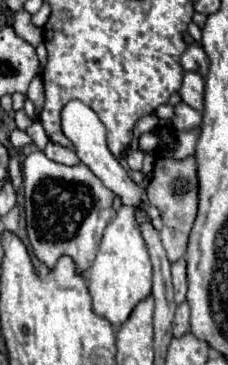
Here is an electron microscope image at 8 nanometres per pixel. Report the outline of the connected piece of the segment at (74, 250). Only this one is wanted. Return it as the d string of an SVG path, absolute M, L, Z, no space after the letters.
M31 152L23 162L23 190L25 190L25 218L27 218L27 240L33 248L33 254L47 268L53 268L59 256L71 256L79 274L83 274L95 260L99 250L99 240L107 224L115 218L115 210L111 206L113 192L103 186L103 182L85 166L63 166L49 160L43 152Z

